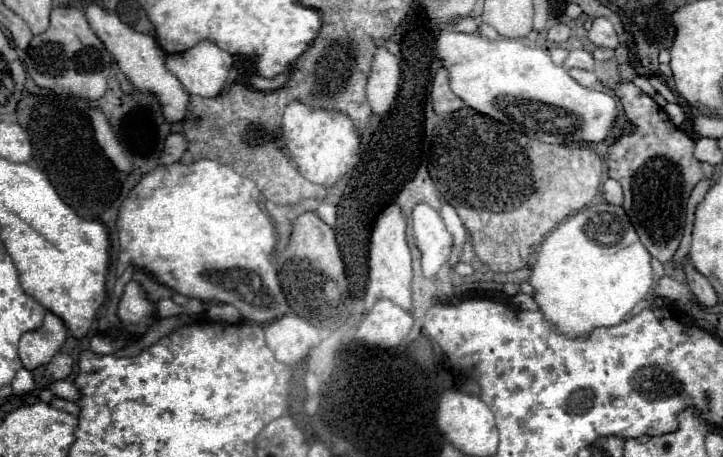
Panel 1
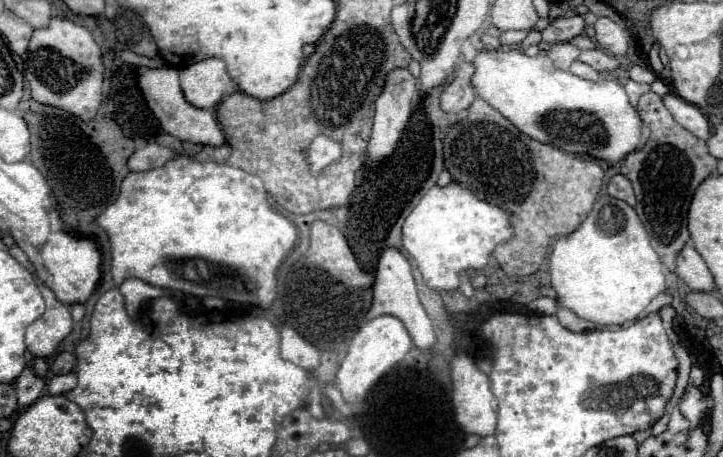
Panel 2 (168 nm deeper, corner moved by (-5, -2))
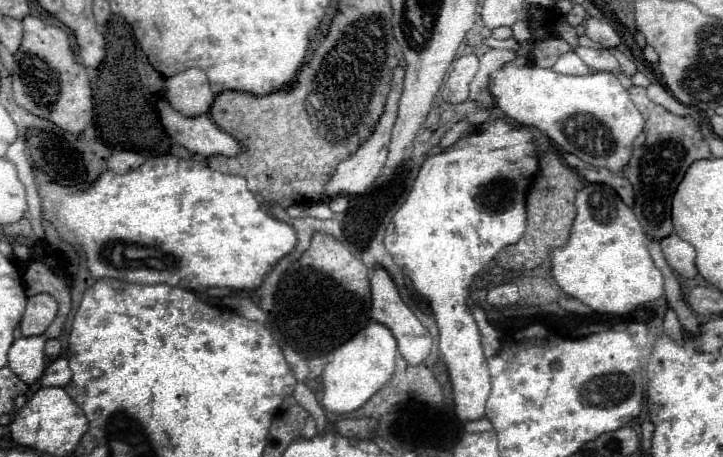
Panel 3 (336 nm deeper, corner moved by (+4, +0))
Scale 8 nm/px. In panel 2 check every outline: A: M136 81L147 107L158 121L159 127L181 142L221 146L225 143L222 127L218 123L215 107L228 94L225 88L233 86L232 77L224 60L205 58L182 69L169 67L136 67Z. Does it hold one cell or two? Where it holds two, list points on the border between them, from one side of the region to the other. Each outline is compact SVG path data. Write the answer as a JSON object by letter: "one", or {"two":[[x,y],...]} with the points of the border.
{"A":{"two":[[178,69],[179,84],[184,97],[195,107],[214,107]]}}

